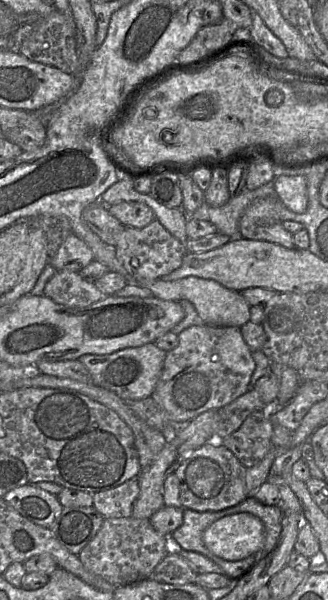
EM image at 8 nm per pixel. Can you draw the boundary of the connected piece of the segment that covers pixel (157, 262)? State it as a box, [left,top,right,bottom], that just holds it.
[116,220,188,283]

